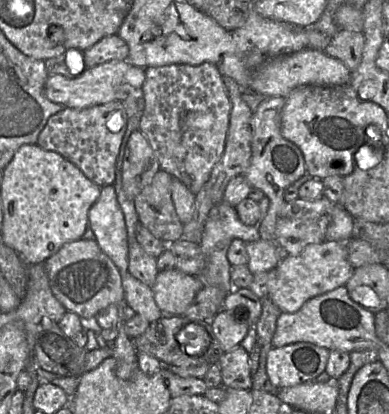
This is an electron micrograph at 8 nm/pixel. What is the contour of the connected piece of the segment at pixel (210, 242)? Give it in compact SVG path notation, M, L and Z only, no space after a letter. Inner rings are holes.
M221 201L213 205L205 223L203 236L200 242L200 247L206 257L206 264L198 275L203 287L213 286L222 292L230 292L233 289L230 280L230 263L227 259L227 251L233 239L241 239L244 242L256 241L260 238L258 225L246 225L242 223L234 207L226 201Z

